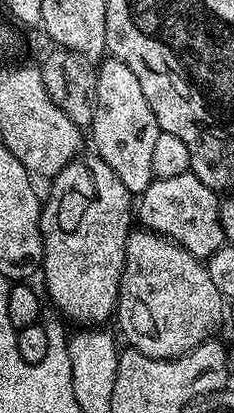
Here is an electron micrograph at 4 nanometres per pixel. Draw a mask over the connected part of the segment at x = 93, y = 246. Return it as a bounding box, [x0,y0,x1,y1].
[40,152,132,328]

